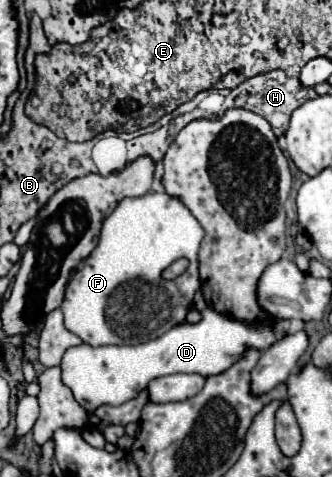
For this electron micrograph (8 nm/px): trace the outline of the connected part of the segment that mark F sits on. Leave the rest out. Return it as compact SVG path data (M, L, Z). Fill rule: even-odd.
M147 193L135 199L123 199L117 209L103 221L99 243L85 259L83 267L71 277L61 311L65 315L65 329L81 337L83 343L99 345L139 345L161 337L171 327L185 321L195 291L201 287L197 271L197 251L203 239L203 227L191 215L191 211L165 193ZM177 259L189 259L189 267L173 281L161 277L161 273Z

